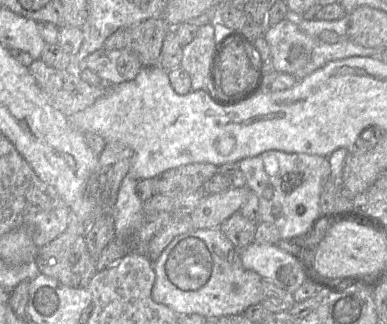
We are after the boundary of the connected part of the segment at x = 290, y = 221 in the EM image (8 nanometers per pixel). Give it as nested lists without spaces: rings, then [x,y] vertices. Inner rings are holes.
[[[269,150],[242,159],[238,168],[244,173],[249,190],[259,198],[260,221],[275,225],[283,240],[300,241],[311,236],[326,214],[321,213],[319,200],[323,182],[331,174],[327,157]]]

